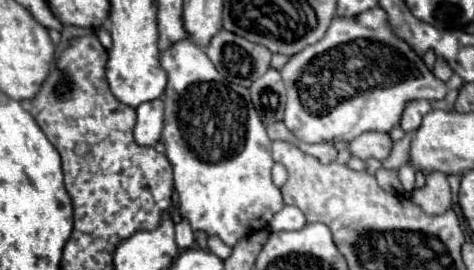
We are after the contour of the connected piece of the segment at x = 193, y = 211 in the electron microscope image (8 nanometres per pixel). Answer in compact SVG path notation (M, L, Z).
M191 40L175 42L161 54L161 66L169 76L165 90L165 128L161 142L167 144L167 158L173 166L181 216L191 222L193 230L203 230L209 236L215 234L225 244L235 246L239 238L267 228L269 220L283 208L281 190L271 180L271 140L249 100L249 90L237 84L229 84L229 80L225 80L217 72L215 64L205 56L203 48Z

